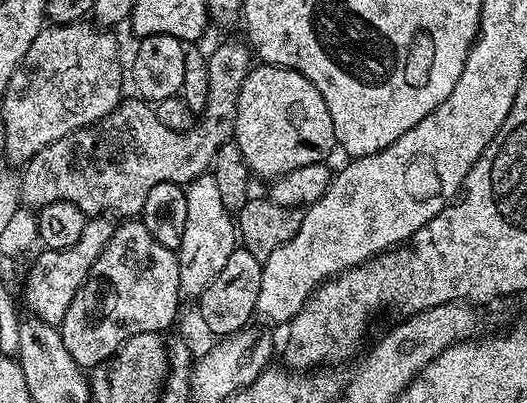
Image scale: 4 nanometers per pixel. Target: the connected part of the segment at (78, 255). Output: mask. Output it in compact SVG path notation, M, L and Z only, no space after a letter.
M104 215L89 216L78 243L65 249L44 249L33 259L32 266L28 269L28 278L24 281L24 303L22 299L23 308L25 305L31 316L57 327L64 322L66 311L70 311L70 303L74 303L74 295L114 235L116 225L107 220L111 221Z

